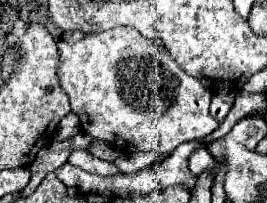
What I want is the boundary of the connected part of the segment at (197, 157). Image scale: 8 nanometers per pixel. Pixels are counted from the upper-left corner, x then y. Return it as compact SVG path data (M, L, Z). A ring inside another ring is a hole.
M200 147L192 153L192 157L188 159L188 167L194 175L200 175L202 171L206 171L208 167L214 167L214 155L206 149L206 147Z

